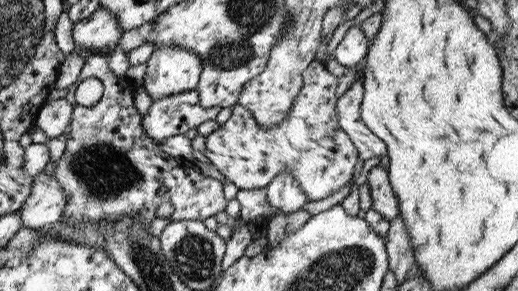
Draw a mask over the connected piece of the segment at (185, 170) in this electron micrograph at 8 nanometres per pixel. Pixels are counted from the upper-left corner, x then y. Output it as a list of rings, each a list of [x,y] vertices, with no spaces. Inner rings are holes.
[[[108,53],[87,54],[81,75],[70,86],[71,93],[66,100],[73,104],[70,132],[67,138],[67,147],[58,159],[57,168],[53,175],[59,180],[65,190],[65,210],[61,222],[76,226],[85,222],[118,222],[121,218],[129,216],[134,222],[146,225],[151,235],[159,237],[167,227],[168,221],[197,220],[204,221],[227,208],[227,201],[223,194],[223,182],[201,174],[197,162],[191,159],[170,156],[151,139],[142,128],[142,117],[135,107],[134,91],[137,84],[127,77],[113,75],[107,63]],[[89,78],[100,79],[104,85],[101,99],[95,105],[86,108],[76,102],[73,93],[79,84]],[[162,203],[170,203],[175,209],[169,219],[157,217],[157,208]]]

